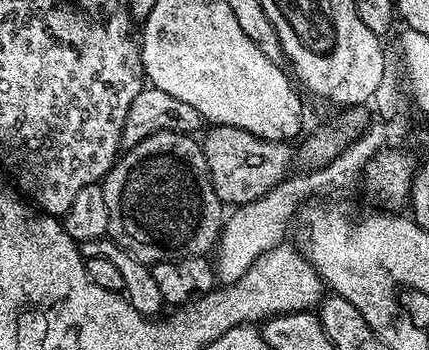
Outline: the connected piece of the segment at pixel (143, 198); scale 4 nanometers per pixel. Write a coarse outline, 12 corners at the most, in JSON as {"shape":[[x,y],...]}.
{"shape":[[162,129],[101,182],[107,237],[141,263],[216,248],[203,146]]}

